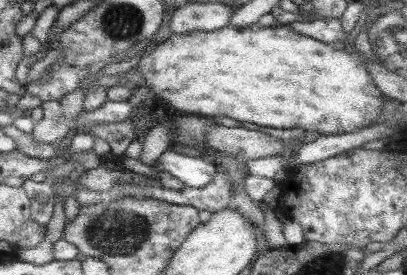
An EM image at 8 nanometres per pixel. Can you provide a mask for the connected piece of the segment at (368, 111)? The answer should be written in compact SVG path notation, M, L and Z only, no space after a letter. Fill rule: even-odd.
M259 23L245 25L245 27L233 27L227 25L215 31L191 31L189 35L171 36L165 43L148 48L148 52L143 55L139 64L133 69L138 69L138 73L146 80L141 87L147 87L152 91L153 96L167 102L173 109L177 111L187 112L188 114L201 114L202 116L209 115L227 115L238 122L249 122L263 129L278 128L285 129L303 129L307 132L318 132L319 134L327 133L347 133L353 129L363 129L368 126L373 126L382 117L384 109L384 96L374 83L374 77L371 76L370 69L364 64L364 61L359 56L352 55L350 52L337 51L332 45L322 43L322 40L313 39L311 36L301 35L297 31L293 31L289 25L279 25L277 28L263 27Z

